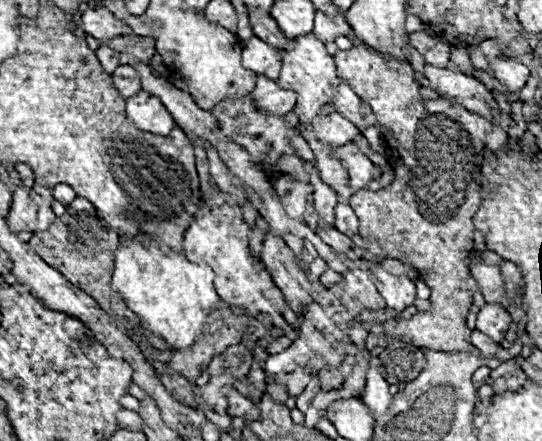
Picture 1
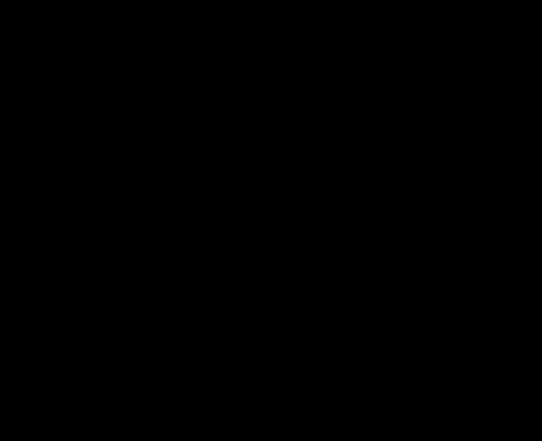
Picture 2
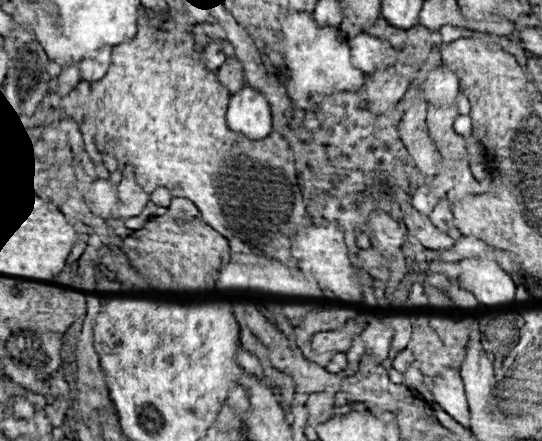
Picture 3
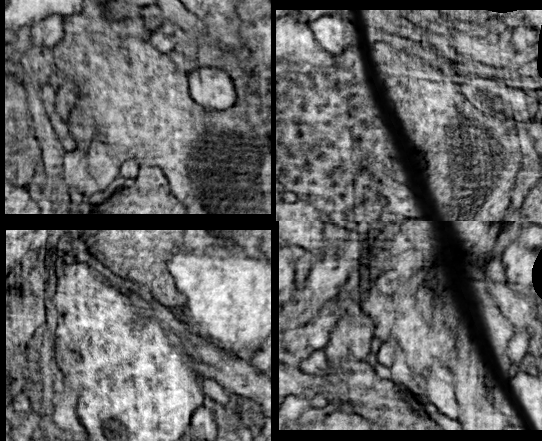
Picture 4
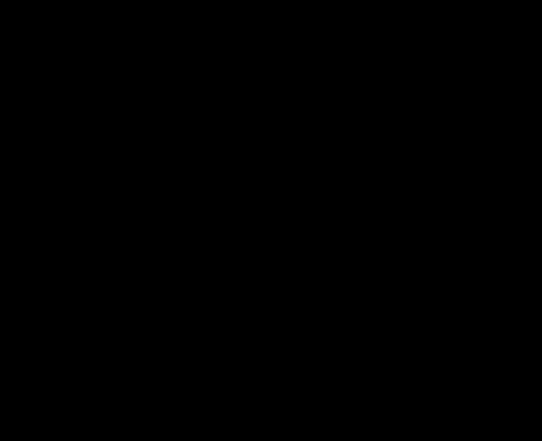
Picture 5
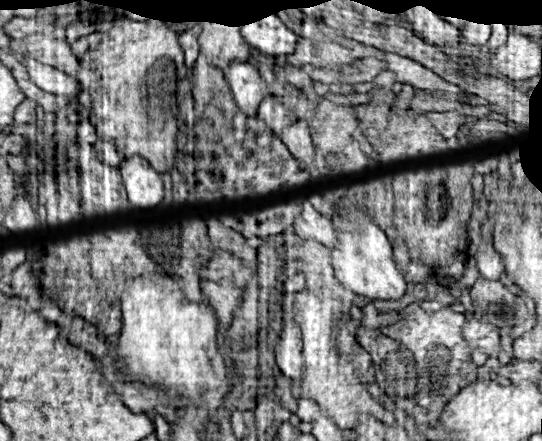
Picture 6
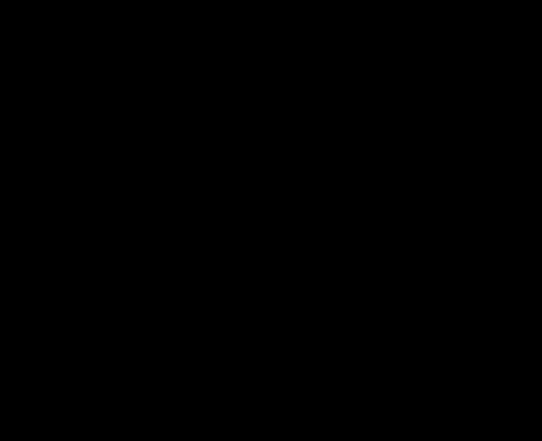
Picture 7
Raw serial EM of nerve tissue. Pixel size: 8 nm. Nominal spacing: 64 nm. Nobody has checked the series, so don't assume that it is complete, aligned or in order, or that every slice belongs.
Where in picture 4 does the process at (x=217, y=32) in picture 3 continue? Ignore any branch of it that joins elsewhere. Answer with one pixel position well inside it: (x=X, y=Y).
(x=153, y=15)

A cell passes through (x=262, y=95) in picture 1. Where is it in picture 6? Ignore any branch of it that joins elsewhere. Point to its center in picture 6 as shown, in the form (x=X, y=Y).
(x=272, y=114)

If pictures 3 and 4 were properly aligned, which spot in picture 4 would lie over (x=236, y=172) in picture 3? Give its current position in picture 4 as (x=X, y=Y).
(x=207, y=138)

